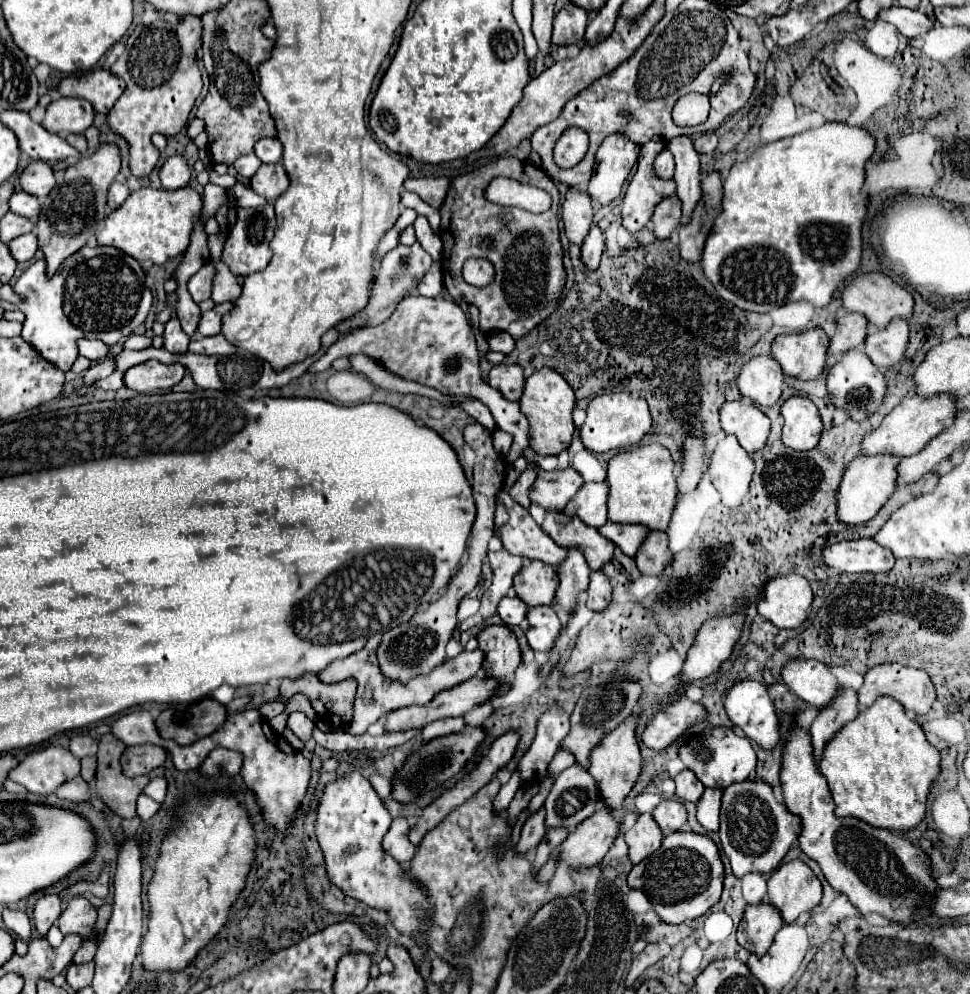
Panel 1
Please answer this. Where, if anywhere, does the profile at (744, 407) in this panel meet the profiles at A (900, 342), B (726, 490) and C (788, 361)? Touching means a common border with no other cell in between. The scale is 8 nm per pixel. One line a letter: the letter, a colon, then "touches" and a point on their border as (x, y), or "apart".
A: apart
B: touches (738, 443)
C: apart

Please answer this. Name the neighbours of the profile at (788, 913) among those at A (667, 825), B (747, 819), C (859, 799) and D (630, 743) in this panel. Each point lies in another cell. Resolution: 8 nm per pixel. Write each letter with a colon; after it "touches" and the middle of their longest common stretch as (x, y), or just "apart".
A: apart
B: touches (776, 867)
C: apart
D: apart

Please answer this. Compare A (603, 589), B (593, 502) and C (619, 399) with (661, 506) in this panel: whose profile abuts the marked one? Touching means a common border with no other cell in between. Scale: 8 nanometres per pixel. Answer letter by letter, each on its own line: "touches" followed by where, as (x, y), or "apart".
A: apart
B: touches (607, 498)
C: touches (628, 448)

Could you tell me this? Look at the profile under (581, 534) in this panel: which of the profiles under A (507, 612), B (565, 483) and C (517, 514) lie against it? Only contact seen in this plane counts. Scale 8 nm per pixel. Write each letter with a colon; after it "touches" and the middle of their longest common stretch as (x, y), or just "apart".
A: apart
B: touches (555, 509)
C: touches (551, 538)

